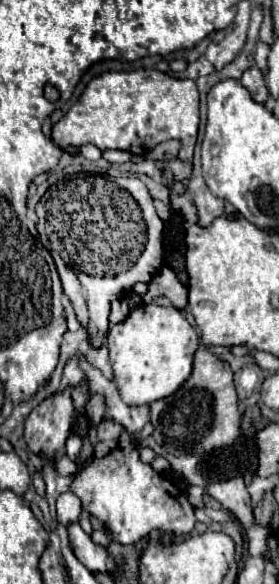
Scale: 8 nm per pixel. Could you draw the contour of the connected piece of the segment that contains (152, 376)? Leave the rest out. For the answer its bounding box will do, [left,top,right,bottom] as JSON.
[108,304,198,406]

